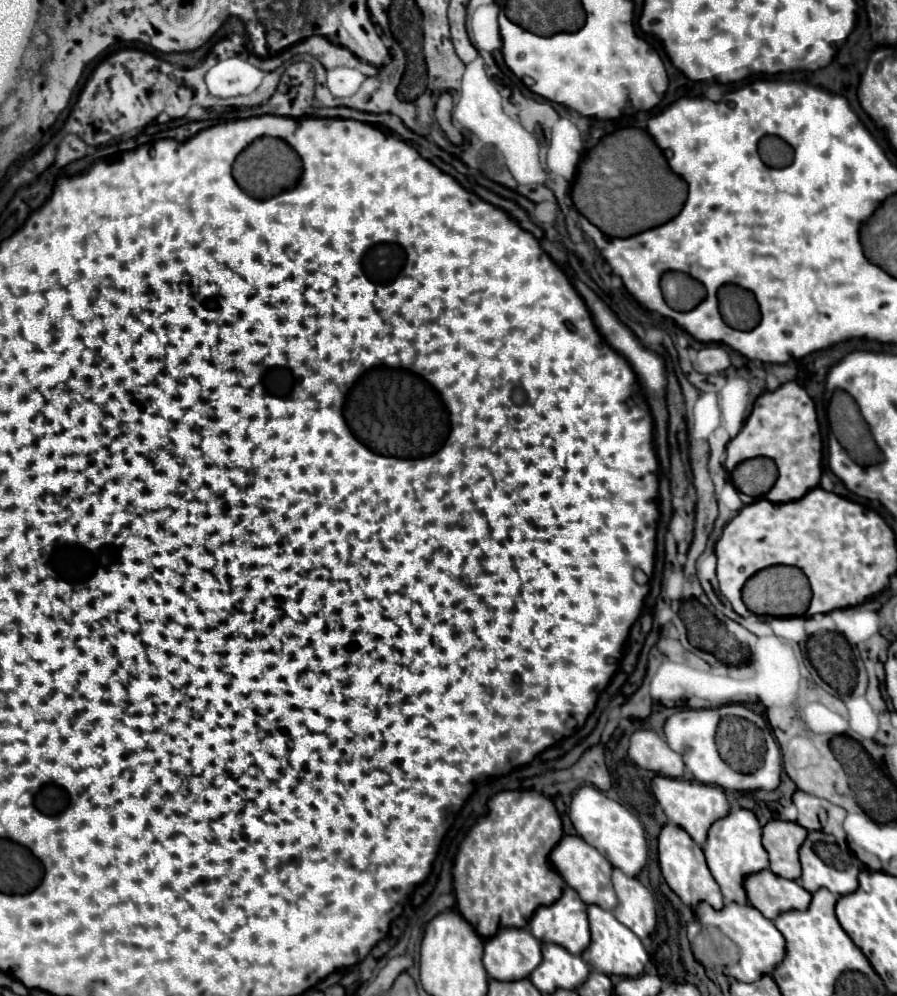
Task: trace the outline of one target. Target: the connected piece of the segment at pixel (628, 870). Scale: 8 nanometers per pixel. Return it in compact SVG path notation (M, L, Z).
M592 785L580 787L572 795L568 815L570 815L570 821L576 829L576 833L582 839L586 839L586 843L590 843L592 847L598 847L598 851L602 851L602 855L606 855L606 859L610 859L610 863L614 867L618 867L620 871L624 871L626 875L636 877L640 873L640 869L646 865L648 849L646 849L642 823L624 805L608 799L600 789L592 787Z

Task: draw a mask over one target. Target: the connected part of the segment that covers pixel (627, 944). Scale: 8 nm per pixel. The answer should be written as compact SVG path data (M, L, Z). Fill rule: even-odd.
M590 905L587 907L587 916L589 921L592 941L583 952L582 958L590 967L596 971L602 971L606 975L620 975L620 977L638 977L644 971L644 965L648 961L648 953L642 947L640 939L624 927L610 911Z

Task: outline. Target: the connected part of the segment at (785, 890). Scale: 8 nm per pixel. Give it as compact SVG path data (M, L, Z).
M768 869L748 875L744 879L744 889L748 903L766 915L766 919L776 919L780 913L790 909L804 911L812 899L812 895L796 881L782 879Z

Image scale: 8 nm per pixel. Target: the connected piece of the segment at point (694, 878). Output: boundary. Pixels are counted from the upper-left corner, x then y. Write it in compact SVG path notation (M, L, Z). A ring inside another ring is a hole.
M672 823L662 827L658 835L658 861L666 883L686 905L698 905L700 901L706 901L714 909L722 909L722 893L704 861L704 853L700 845L694 843L686 831L682 831L682 827Z

